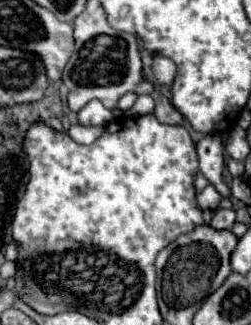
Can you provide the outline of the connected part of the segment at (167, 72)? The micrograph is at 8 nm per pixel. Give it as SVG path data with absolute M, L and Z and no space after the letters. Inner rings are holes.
M154 57L154 63L152 63L152 73L154 73L154 79L160 83L160 85L166 85L170 87L174 83L174 77L176 77L176 65L168 59L168 57Z

